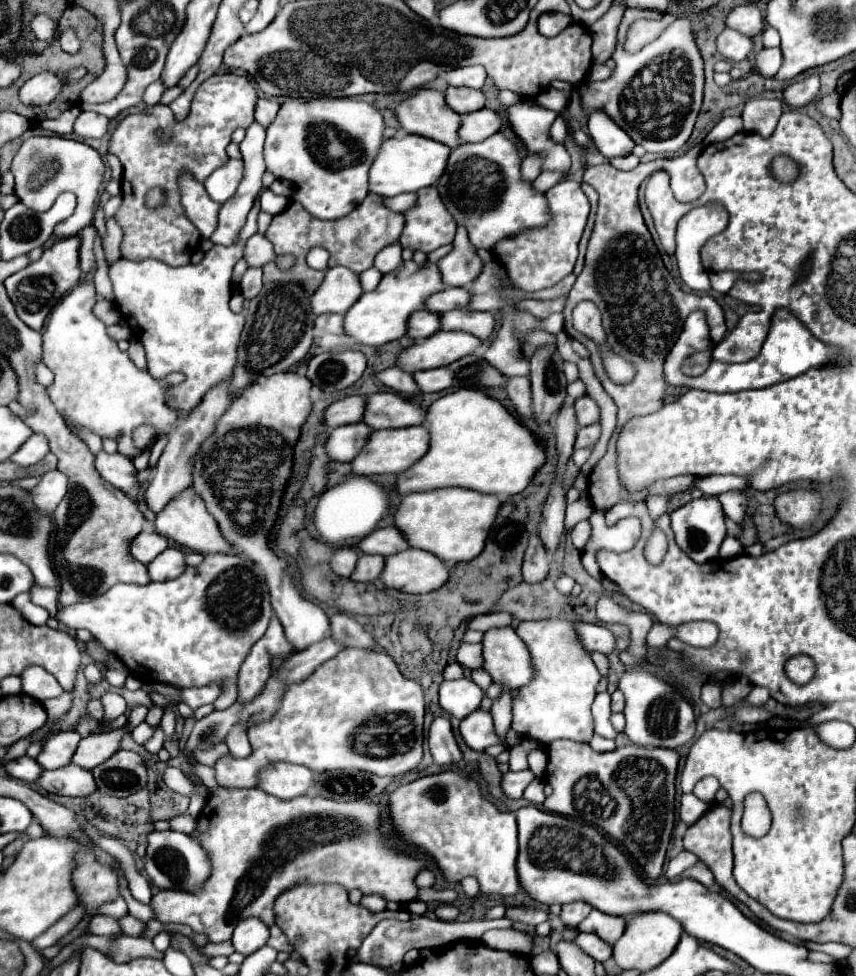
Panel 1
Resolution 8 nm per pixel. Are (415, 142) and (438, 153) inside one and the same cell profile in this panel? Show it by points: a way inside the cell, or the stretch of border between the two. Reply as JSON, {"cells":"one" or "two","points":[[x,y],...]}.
{"cells":"one","points":[[421,154]]}

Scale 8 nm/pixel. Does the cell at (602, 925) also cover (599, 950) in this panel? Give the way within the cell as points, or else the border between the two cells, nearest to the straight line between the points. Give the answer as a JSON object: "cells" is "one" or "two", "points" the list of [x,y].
{"cells":"two","points":[[579,931],[591,933],[595,932],[603,941],[606,941],[608,944],[613,945]]}

